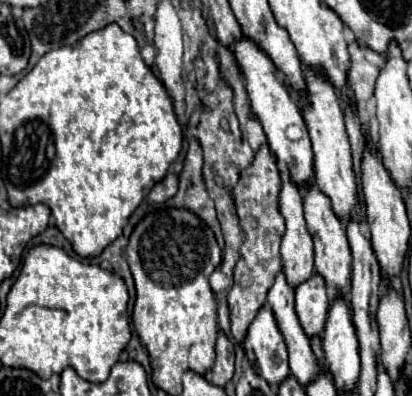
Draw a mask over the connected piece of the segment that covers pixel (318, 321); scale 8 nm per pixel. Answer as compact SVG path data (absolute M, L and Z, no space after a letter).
M317 273L295 289L295 313L307 337L319 337L323 333L329 311L329 297L323 277Z

